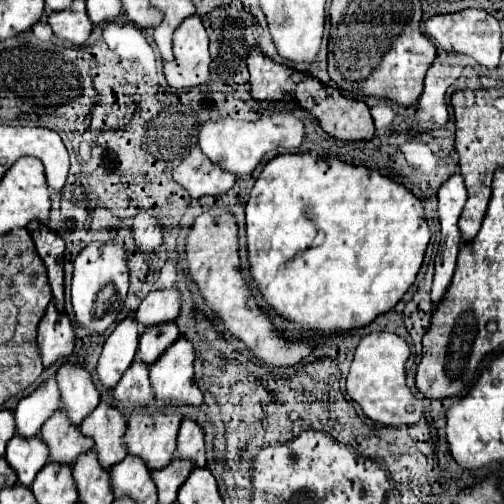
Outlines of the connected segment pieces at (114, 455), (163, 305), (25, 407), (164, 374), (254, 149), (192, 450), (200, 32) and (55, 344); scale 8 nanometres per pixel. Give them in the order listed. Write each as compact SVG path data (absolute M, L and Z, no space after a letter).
M100 400L100 404L80 424L80 430L96 442L96 452L102 468L112 468L128 454L124 444L126 428L126 416L104 400Z
M170 286L166 290L150 290L150 294L142 300L140 308L136 310L140 332L148 326L158 326L164 322L176 320L180 312L180 290Z
M56 378L42 382L32 394L24 396L16 406L16 432L24 438L36 436L42 424L60 408L60 390Z
M180 334L180 338L150 366L154 396L164 402L188 402L200 406L202 392L194 384L194 360L194 346Z
M272 114L262 116L256 122L244 122L234 118L220 118L220 120L208 120L200 128L200 148L202 152L212 160L224 166L224 170L246 176L252 174L254 168L262 162L264 154L270 150L282 150L282 152L296 152L304 138L304 124L294 114Z
M184 418L178 434L176 456L192 458L194 466L206 466L206 448L204 448L204 430L192 418Z
M192 14L174 34L174 62L164 62L164 76L172 88L192 88L206 82L208 66L208 34L200 16Z
M50 302L38 326L38 342L44 366L54 364L58 358L66 358L74 348L76 334L72 328L72 320L68 318L68 314L58 312L54 302Z

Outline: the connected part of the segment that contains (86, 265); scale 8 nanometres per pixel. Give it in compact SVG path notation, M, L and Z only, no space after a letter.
M92 242L74 260L72 306L76 322L92 332L104 332L122 310L128 292L128 252L116 242Z

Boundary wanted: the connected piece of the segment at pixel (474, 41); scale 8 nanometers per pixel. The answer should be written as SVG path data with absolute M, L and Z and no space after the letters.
M468 8L468 10L462 10L462 12L454 12L454 14L432 16L430 20L424 22L424 30L446 52L468 54L478 64L482 64L484 68L496 68L500 64L500 54L502 54L500 26L498 26L498 20L492 14L488 14L486 10Z

